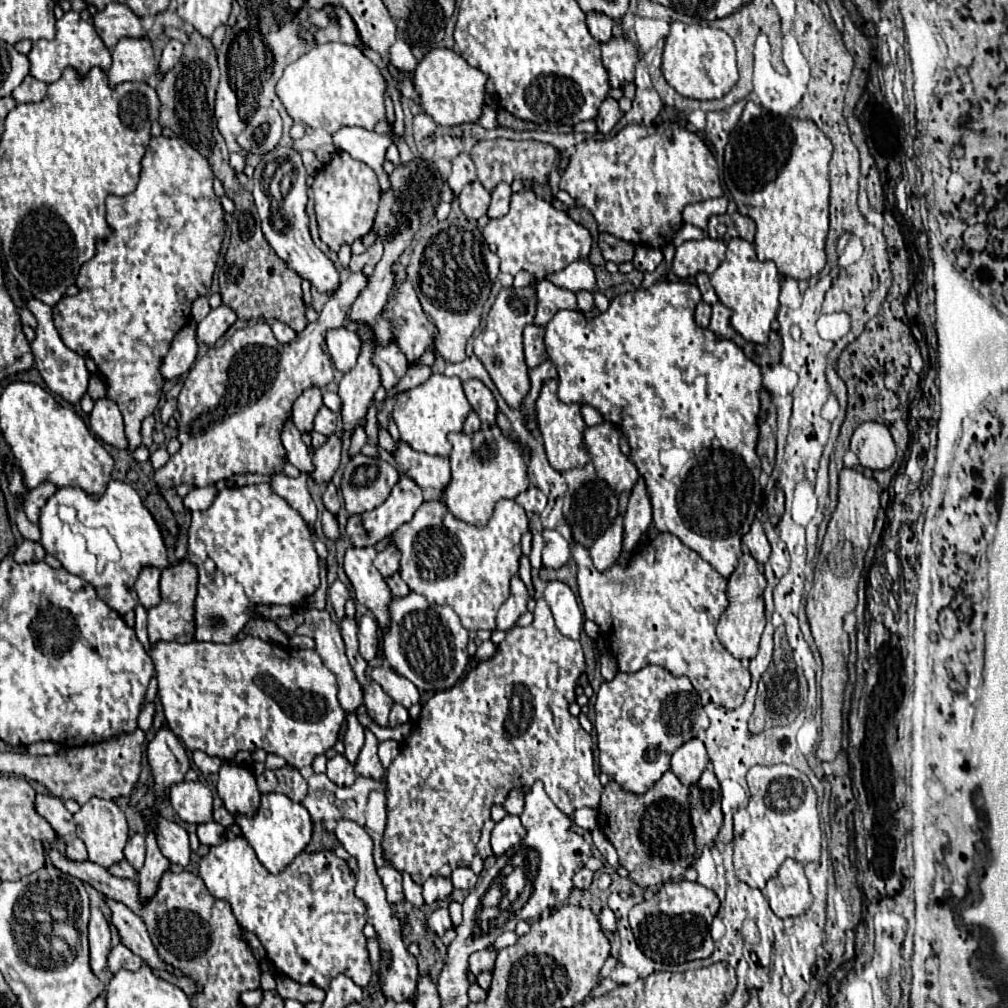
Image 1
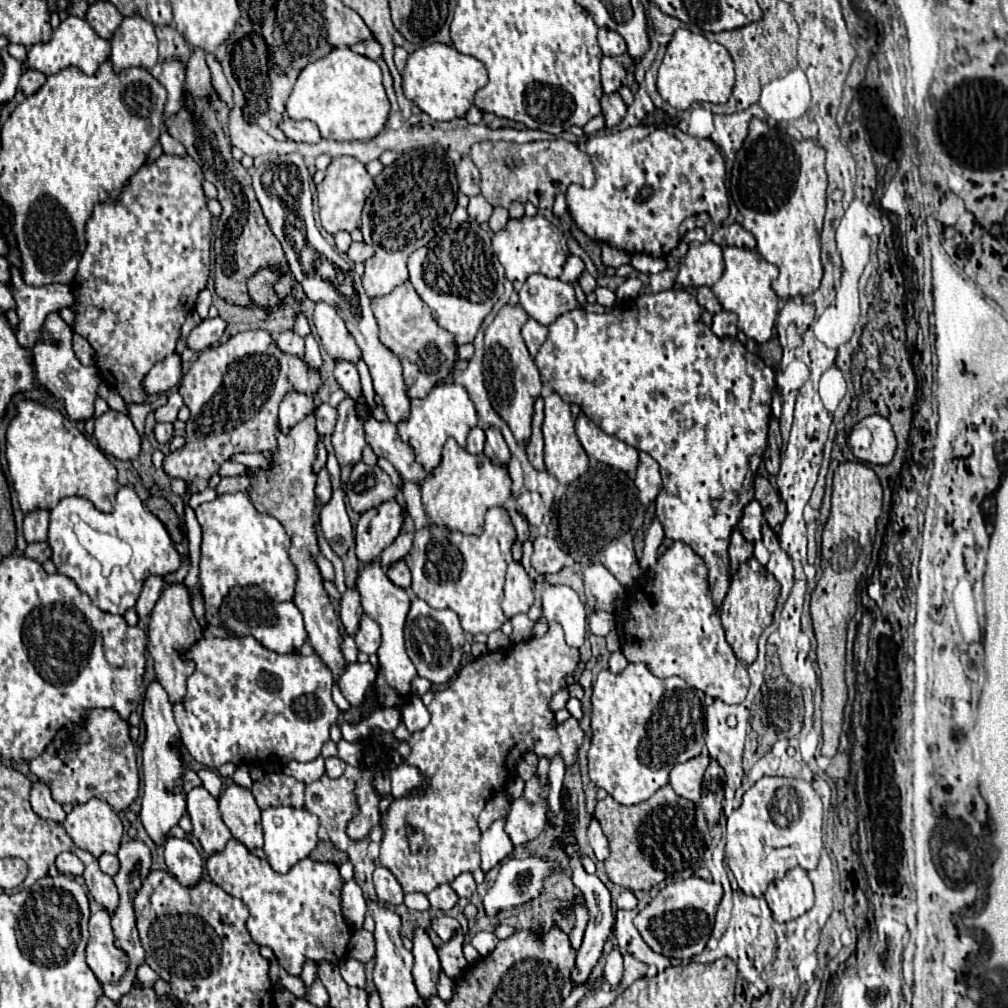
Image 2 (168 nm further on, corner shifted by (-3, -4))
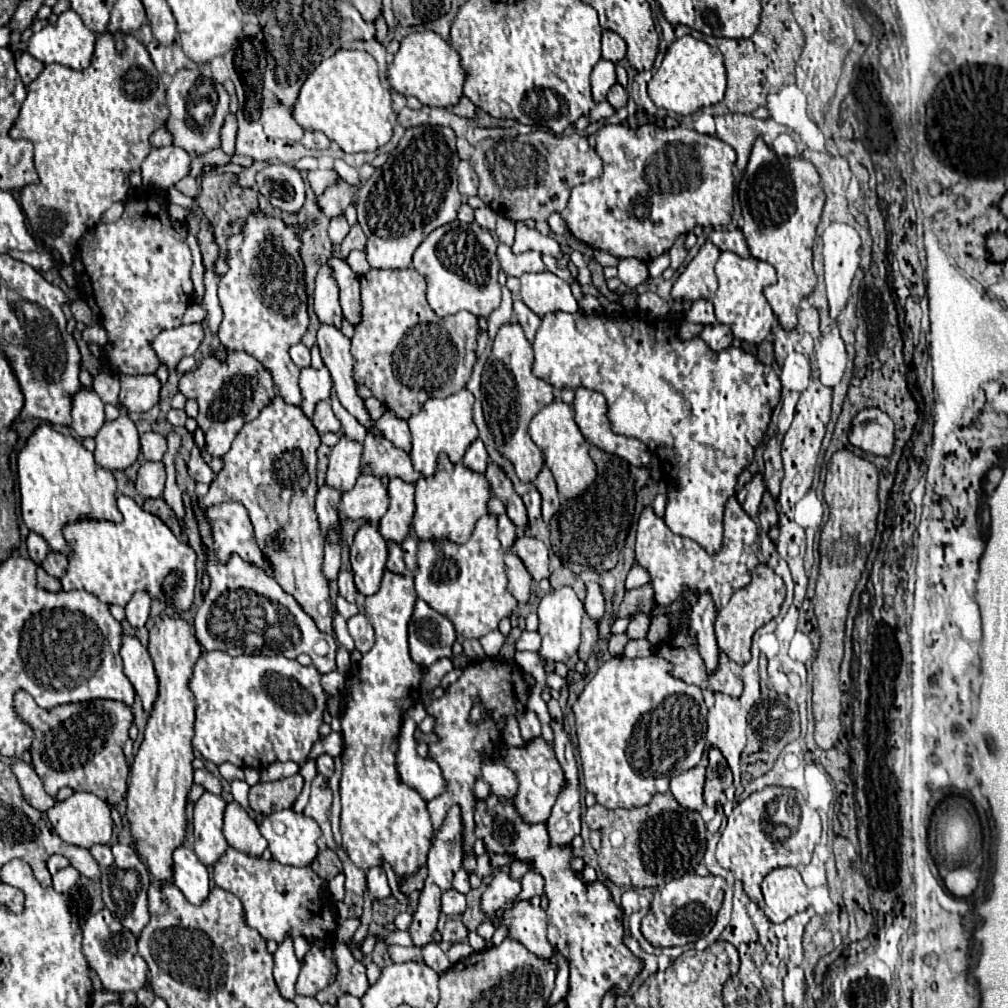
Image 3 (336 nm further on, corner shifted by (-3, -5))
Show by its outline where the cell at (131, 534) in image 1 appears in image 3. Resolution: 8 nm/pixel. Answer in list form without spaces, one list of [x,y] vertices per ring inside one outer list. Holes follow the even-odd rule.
[[[120,495],[118,509],[124,515],[122,523],[82,517],[62,527],[62,535],[70,547],[62,589],[88,591],[98,595],[106,605],[122,607],[136,591],[148,591],[154,599],[186,611],[192,605],[196,587],[196,553],[186,543],[180,543],[156,515],[136,505],[132,497]]]

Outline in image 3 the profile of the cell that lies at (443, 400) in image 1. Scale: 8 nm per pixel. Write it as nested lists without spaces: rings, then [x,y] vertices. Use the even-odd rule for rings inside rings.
[[[460,389],[458,393],[444,399],[436,399],[436,397],[428,399],[422,405],[422,409],[408,419],[412,431],[410,459],[416,471],[424,475],[432,475],[436,471],[436,457],[440,453],[446,453],[452,463],[462,461],[464,451],[478,437],[478,429],[472,419],[472,405],[474,405],[474,395],[468,389]]]

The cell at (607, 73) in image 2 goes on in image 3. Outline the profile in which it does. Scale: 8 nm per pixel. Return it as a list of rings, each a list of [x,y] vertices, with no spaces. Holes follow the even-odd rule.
[[[600,59],[598,67],[594,67],[592,71],[592,95],[594,101],[606,101],[606,93],[610,91],[610,87],[616,83],[616,65],[612,61]]]

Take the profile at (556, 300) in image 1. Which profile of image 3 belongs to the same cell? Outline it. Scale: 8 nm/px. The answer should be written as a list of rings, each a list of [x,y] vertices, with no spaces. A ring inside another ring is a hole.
[[[550,271],[526,273],[520,277],[522,301],[540,317],[556,311],[576,313],[578,301],[574,299],[570,285]]]

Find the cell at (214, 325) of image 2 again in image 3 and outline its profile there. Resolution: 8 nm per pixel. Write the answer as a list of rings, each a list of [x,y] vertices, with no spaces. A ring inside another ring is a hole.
[[[202,323],[182,325],[178,329],[162,331],[158,339],[154,339],[154,351],[158,351],[158,357],[168,367],[176,367],[176,363],[186,357],[194,355],[204,339],[204,327]]]

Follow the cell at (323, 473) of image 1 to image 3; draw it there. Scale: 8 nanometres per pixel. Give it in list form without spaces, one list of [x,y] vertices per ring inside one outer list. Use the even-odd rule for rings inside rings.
[[[320,475],[318,477],[318,495],[316,495],[316,513],[318,513],[322,533],[328,529],[336,529],[336,523],[338,523],[336,505],[340,503],[340,497],[342,497],[342,493],[336,491],[334,487],[326,485],[324,475]]]

